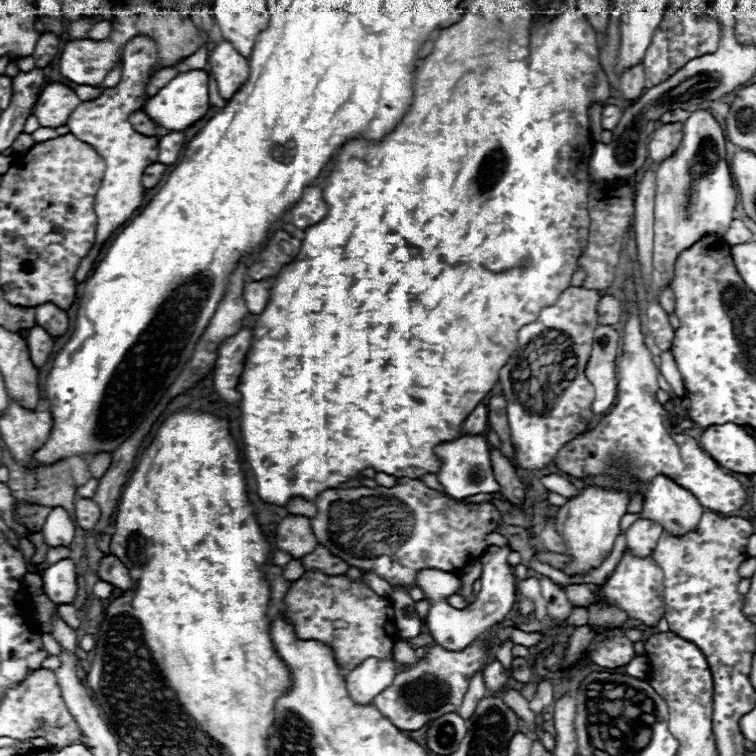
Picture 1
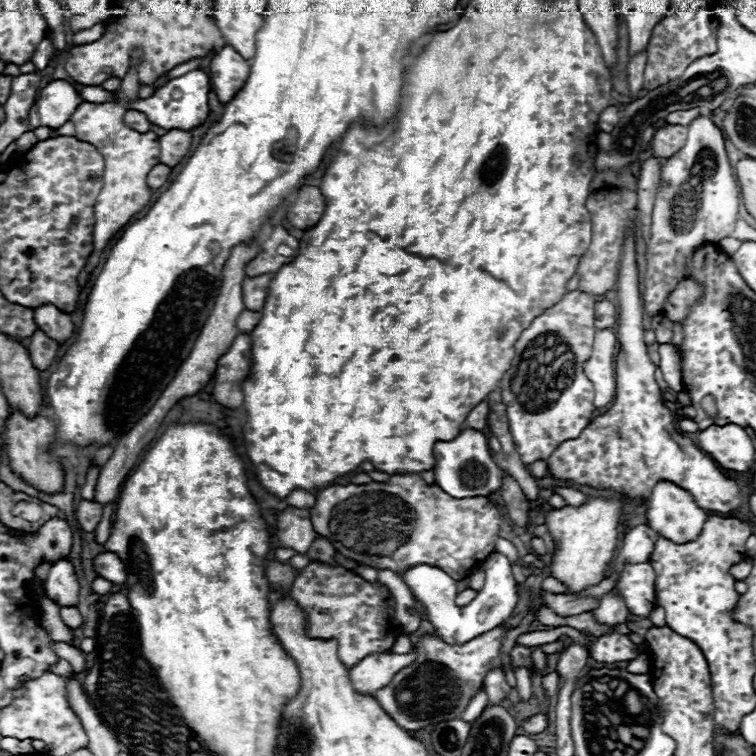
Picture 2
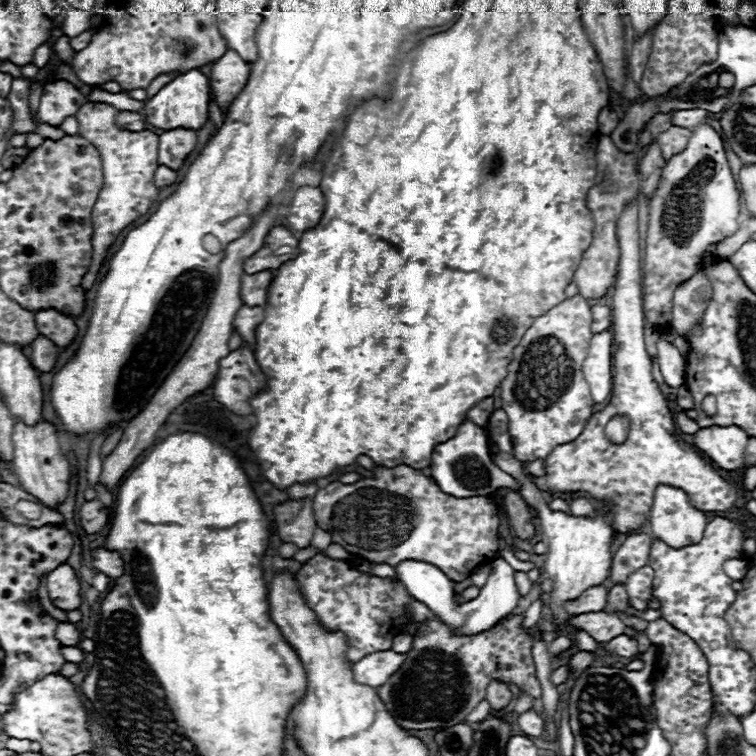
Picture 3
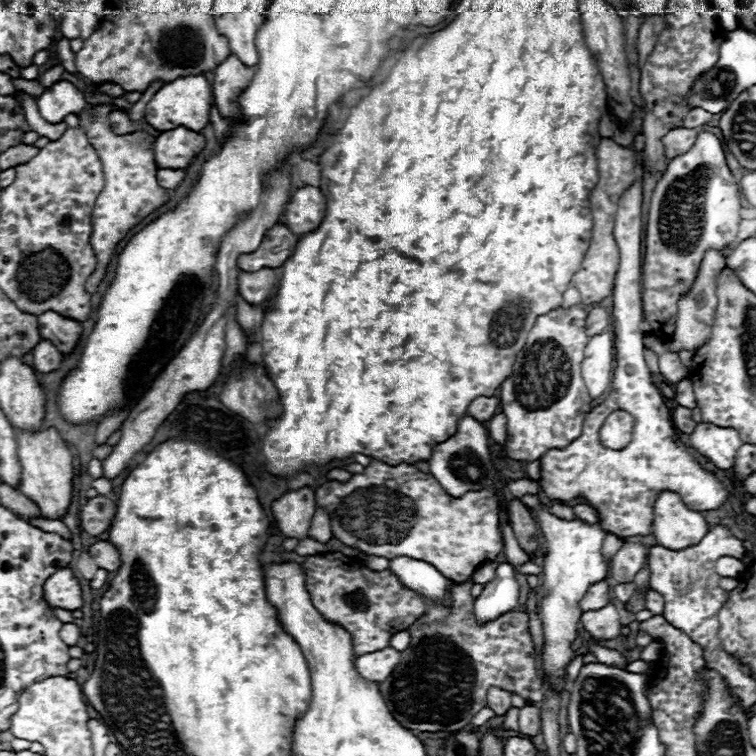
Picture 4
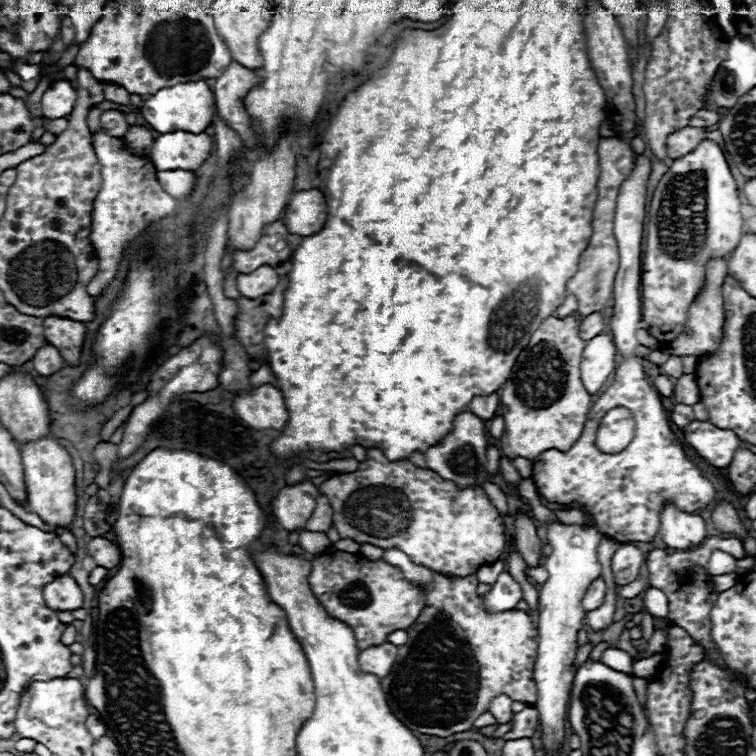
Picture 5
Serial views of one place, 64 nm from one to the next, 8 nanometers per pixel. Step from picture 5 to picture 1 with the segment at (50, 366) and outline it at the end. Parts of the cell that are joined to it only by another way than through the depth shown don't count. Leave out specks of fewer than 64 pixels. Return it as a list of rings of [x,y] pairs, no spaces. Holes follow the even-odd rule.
[[[34,326],[26,332],[26,344],[30,350],[30,358],[36,366],[44,366],[52,354],[54,338],[40,326]]]

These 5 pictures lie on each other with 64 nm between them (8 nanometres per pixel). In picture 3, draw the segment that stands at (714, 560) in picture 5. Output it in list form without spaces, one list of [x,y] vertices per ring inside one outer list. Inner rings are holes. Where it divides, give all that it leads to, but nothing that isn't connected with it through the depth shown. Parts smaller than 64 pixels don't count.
[[[728,560],[724,564],[724,570],[732,580],[742,580],[750,570],[750,562],[748,560]]]

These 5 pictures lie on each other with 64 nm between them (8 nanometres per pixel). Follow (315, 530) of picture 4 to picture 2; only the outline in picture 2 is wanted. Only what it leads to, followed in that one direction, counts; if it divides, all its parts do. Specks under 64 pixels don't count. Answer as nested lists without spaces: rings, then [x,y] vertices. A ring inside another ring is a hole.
[[[318,536],[318,538],[314,540],[314,544],[312,544],[312,548],[308,550],[306,556],[310,558],[310,562],[340,566],[340,562],[334,560],[334,548],[332,548],[332,544],[330,544],[326,538],[322,538],[322,536]]]

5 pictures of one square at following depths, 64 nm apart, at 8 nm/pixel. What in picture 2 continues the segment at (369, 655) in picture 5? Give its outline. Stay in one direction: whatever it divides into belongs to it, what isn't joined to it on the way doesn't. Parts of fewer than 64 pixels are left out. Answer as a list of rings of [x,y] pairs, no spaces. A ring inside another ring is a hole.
[[[386,652],[386,654],[366,656],[350,670],[352,688],[362,696],[374,696],[380,688],[390,684],[396,672],[406,668],[406,664],[412,664],[416,658],[416,652],[410,654]]]

